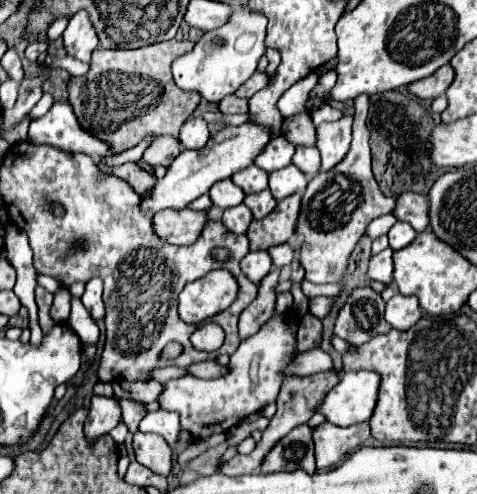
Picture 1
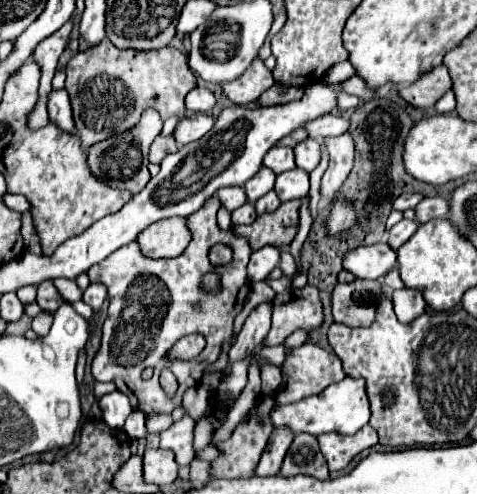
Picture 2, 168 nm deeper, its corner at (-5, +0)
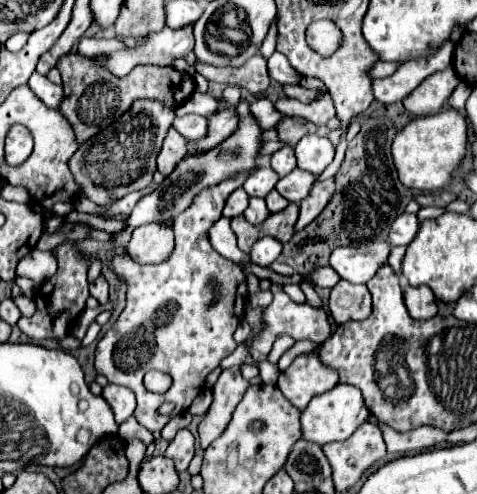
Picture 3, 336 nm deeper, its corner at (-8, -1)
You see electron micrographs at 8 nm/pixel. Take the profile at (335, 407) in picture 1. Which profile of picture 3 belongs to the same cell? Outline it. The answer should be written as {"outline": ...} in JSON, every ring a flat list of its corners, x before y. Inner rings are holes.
{"outline":[[338,384,332,390,328,390,328,392,316,396,314,400,310,400,310,404,302,410,302,416,300,416,302,438,308,440,308,442,314,442,314,444,320,444,320,446,330,444,330,442,338,442,338,440,346,440,348,436,354,434,354,430,362,422,366,422,368,414,370,412,364,406,360,390,354,388,354,386]]}

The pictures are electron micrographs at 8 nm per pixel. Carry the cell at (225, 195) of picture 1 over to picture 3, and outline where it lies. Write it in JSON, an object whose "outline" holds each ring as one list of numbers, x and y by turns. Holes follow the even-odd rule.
{"outline":[[238,188,238,190,234,190,234,192,230,194,230,198,226,200,226,206,224,206,222,216,234,218,234,216,240,216,246,208,248,208,248,194,244,192,244,188]]}

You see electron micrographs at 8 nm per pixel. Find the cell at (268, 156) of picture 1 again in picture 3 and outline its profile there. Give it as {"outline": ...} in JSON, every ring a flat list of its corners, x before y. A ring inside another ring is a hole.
{"outline":[[282,146,278,152,272,154,272,168,278,172,278,176,286,176,296,168,296,156,292,146]]}

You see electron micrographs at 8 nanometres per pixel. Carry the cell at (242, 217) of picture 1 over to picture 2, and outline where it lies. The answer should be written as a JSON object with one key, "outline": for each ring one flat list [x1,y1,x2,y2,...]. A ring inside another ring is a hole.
{"outline":[[245,203,243,207,235,209,233,213,233,225,249,225,257,219,257,213,255,213,255,207,251,203]]}

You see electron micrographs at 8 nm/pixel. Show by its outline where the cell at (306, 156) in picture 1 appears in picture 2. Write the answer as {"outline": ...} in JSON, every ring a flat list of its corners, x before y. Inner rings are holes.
{"outline":[[305,139,303,143,299,143,295,147,295,161,297,161,297,167,301,167,303,171,311,173,319,165,319,159,321,159,321,145,319,145,319,141]]}

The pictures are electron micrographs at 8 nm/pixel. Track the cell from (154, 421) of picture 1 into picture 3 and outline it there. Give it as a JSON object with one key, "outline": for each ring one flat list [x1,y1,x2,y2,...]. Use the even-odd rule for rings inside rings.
{"outline":[[184,428,170,442,170,446,166,450,166,458,174,460,174,466,178,472,184,472,188,468,192,456,194,456,194,436,190,434,190,430]]}

